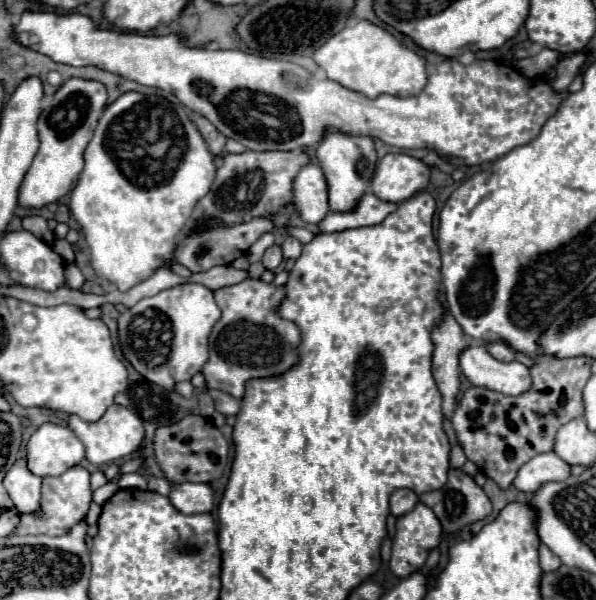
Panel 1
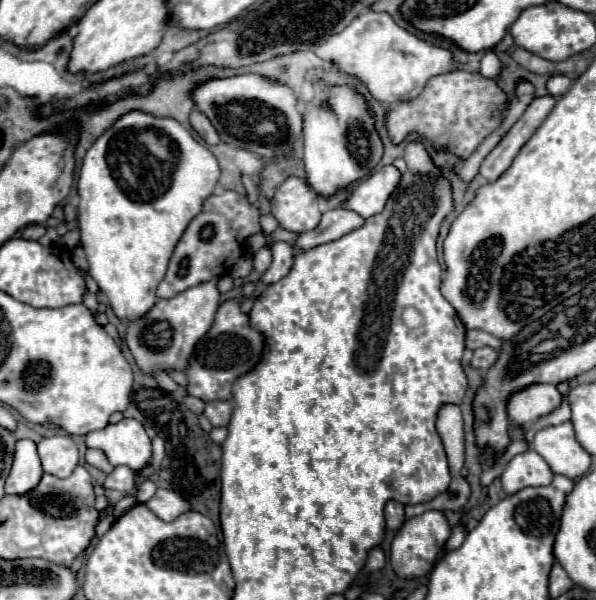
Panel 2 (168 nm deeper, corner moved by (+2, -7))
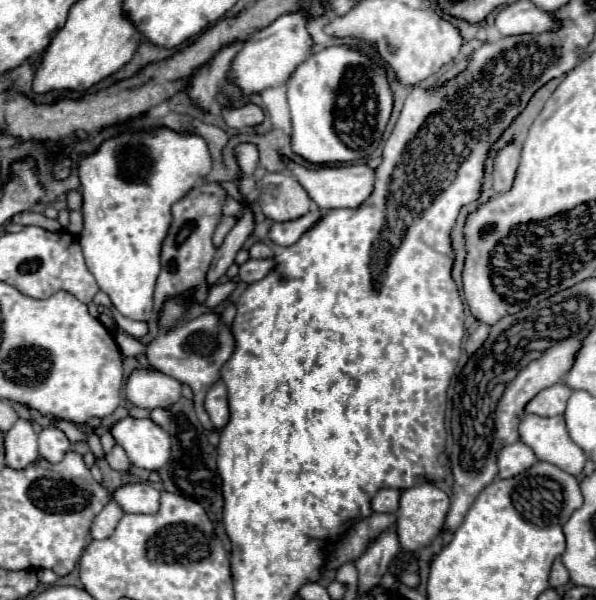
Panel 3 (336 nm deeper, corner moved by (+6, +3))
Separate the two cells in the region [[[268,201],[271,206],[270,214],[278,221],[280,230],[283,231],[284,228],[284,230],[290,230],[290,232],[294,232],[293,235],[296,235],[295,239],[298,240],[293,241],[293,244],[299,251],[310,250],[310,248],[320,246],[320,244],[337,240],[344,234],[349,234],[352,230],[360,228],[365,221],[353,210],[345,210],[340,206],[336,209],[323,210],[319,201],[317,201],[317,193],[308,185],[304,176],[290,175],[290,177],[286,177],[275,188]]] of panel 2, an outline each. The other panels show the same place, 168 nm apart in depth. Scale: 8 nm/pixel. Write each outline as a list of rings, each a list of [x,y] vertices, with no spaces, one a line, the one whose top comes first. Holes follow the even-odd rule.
[[[290,175],[282,181],[272,195],[269,196],[270,214],[278,221],[280,230],[290,230],[293,235],[299,235],[304,232],[313,230],[320,223],[323,208],[317,201],[317,193],[308,185],[304,176],[297,177]]]
[[[340,206],[336,209],[323,210],[320,223],[316,228],[295,236],[298,240],[293,241],[294,247],[296,250],[305,251],[331,240],[337,240],[344,234],[360,228],[364,221],[365,219],[353,210],[345,210]]]

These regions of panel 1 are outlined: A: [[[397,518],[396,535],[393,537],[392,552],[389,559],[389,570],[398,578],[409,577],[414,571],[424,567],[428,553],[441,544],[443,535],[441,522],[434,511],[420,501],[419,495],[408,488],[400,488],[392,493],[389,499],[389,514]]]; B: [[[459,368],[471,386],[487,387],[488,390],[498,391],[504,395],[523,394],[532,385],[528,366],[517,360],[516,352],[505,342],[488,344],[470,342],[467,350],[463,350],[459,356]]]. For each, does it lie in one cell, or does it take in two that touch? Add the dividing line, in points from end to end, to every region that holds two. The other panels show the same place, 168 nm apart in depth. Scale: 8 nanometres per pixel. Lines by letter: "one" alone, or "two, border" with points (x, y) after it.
A: two, border (421, 502), (418, 502), (410, 510), (397, 518)
B: two, border (486, 344), (485, 347), (494, 358), (502, 361), (516, 360)

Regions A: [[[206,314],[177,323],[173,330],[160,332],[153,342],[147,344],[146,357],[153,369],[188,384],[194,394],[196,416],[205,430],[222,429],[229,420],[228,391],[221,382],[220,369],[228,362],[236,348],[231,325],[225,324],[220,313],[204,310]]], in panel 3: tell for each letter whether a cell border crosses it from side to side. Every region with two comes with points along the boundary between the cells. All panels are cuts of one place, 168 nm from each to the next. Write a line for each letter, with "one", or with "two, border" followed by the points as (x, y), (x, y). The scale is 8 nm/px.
A: two, border (220, 381), (216, 381), (207, 390), (202, 402), (207, 416), (215, 427)

